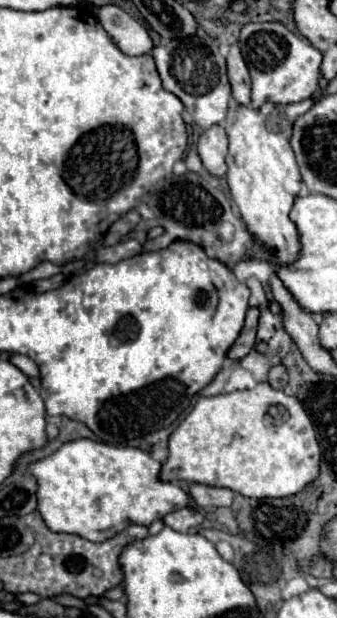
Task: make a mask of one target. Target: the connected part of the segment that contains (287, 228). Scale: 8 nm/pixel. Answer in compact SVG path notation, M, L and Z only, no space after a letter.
M305 99L293 105L275 105L265 103L259 109L235 105L227 111L225 131L229 137L229 157L227 157L227 183L233 195L233 201L239 207L241 219L253 237L277 251L277 263L287 265L299 253L299 233L295 223L289 219L295 197L301 189L301 173L289 145L293 121L309 111L317 99Z

